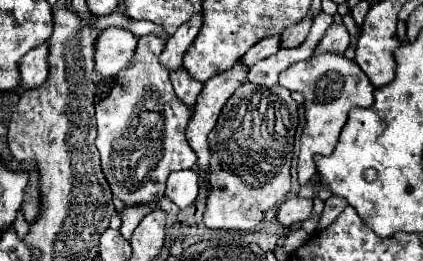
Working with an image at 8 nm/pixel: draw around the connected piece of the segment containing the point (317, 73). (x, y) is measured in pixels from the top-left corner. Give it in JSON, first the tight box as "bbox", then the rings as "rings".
{"bbox":[280,52,374,184],"rings":[[[334,52],[314,54],[308,60],[290,64],[280,74],[280,78],[292,78],[290,88],[304,94],[306,126],[300,138],[302,144],[300,144],[300,156],[298,156],[298,180],[300,184],[308,184],[316,174],[316,166],[312,160],[314,154],[334,152],[336,140],[340,136],[340,130],[346,124],[350,110],[356,104],[374,104],[374,96],[372,96],[374,86],[354,60],[348,60],[346,56],[334,54]]]}

